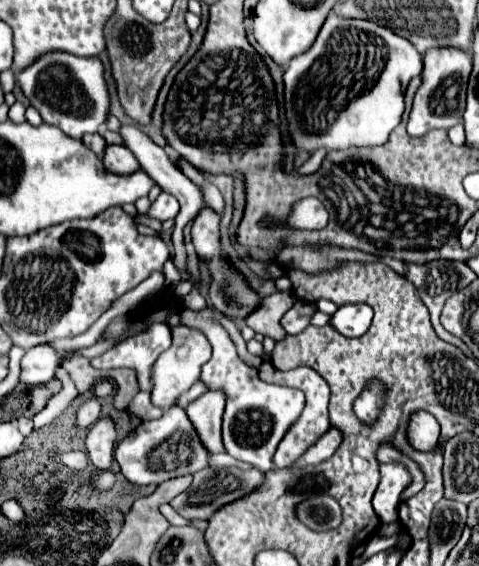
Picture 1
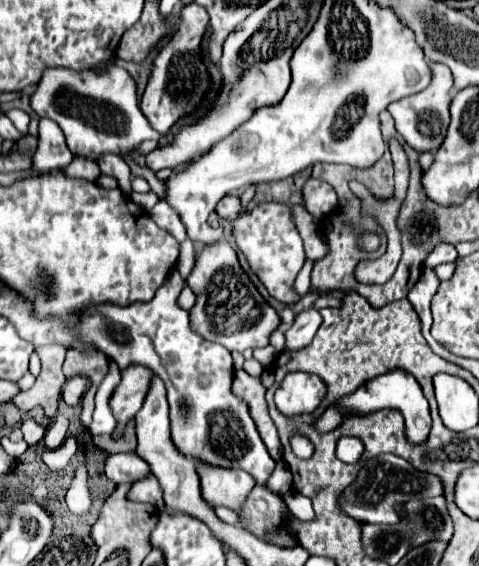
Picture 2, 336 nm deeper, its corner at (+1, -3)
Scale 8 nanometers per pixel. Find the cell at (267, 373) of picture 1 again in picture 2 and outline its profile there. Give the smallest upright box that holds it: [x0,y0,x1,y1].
[232,369,282,461]

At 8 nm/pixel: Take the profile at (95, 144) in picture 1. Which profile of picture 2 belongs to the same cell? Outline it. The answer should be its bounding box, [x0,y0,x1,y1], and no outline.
[98,153,132,195]

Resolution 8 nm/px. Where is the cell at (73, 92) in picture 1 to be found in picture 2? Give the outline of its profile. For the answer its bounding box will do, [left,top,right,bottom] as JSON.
[32,65,160,159]

